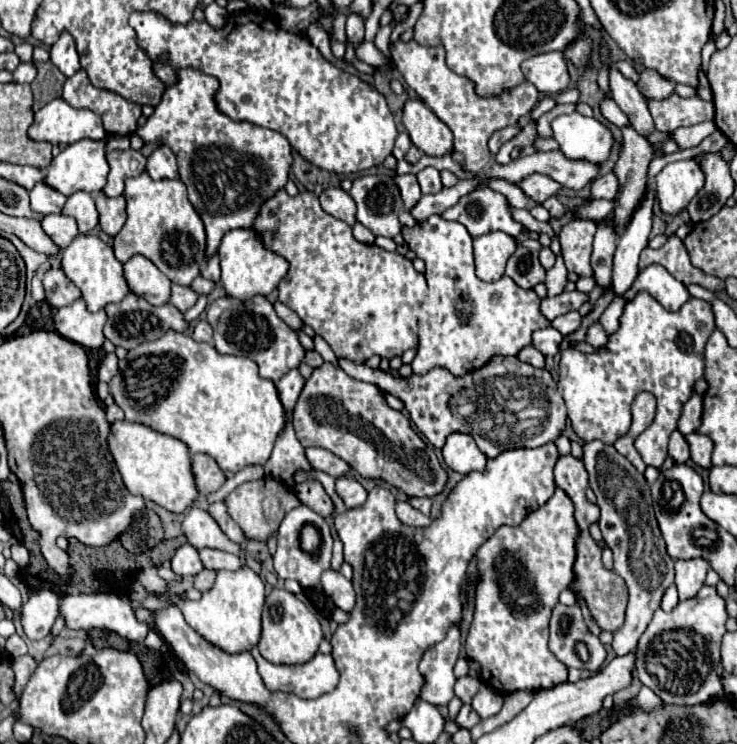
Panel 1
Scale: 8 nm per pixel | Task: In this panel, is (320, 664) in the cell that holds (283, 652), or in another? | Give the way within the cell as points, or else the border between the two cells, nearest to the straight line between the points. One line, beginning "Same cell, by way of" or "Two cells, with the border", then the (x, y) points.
Two cells, with the border (257, 646), (260, 654), (267, 661), (277, 665), (303, 665), (303, 663), (311, 661), (319, 652)

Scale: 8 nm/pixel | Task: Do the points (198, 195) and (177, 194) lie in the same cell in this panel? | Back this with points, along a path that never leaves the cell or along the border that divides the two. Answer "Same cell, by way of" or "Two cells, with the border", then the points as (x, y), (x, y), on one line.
Two cells, with the border (178, 178), (185, 184), (189, 201), (204, 223), (207, 242), (206, 254), (208, 256)

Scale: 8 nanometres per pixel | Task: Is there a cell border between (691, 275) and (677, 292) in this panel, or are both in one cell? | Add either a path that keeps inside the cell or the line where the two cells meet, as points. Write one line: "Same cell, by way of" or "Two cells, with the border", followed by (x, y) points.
Two cells, with the border (640, 270), (646, 269), (646, 266), (652, 264), (662, 265), (677, 281), (681, 281), (681, 283), (687, 286)

